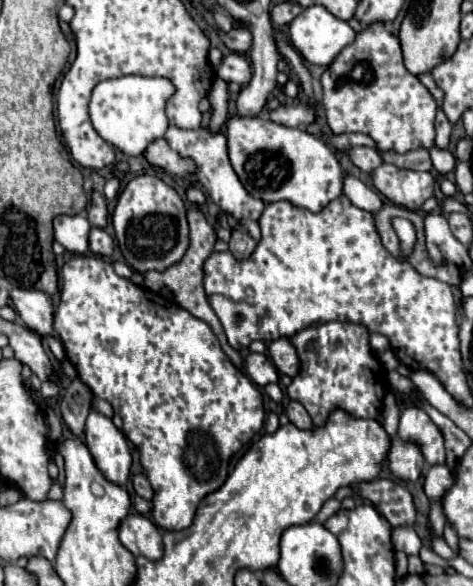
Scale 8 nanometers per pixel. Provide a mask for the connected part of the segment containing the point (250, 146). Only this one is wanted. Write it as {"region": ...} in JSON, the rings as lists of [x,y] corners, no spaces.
{"region":[[[252,115],[228,119],[224,133],[228,137],[230,163],[254,199],[262,199],[264,203],[288,201],[294,207],[318,213],[342,195],[344,173],[340,163],[332,149],[316,135]]]}

